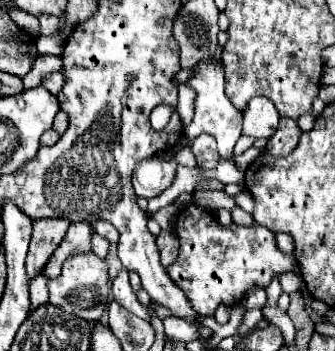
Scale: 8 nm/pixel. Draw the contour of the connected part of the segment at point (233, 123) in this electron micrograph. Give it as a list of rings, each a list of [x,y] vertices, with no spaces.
[[[213,59],[203,61],[201,65],[197,65],[197,73],[195,77],[189,79],[189,85],[197,91],[197,101],[195,101],[195,119],[189,123],[189,127],[185,127],[185,137],[187,141],[193,141],[195,135],[199,133],[209,133],[215,137],[217,141],[217,149],[221,159],[229,159],[233,161],[241,171],[245,171],[251,161],[257,157],[257,153],[261,153],[261,149],[251,147],[243,157],[237,157],[233,153],[233,147],[237,143],[237,139],[241,137],[241,117],[243,113],[225,97],[225,77],[223,77],[223,67],[215,65]]]

